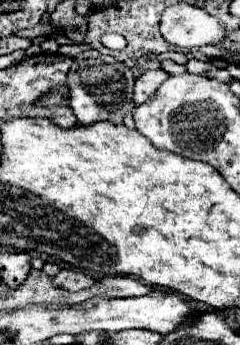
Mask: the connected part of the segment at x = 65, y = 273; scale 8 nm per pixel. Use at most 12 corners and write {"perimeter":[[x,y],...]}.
{"perimeter":[[61,269],[53,285],[65,291],[93,287],[95,279],[77,271]]}

